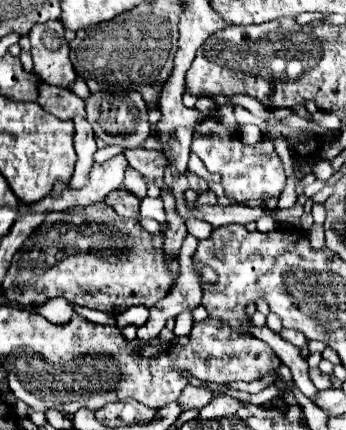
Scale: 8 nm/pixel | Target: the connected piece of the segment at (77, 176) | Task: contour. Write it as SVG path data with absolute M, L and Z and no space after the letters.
M76 118L74 128L76 128L74 148L78 154L78 162L76 162L76 170L74 170L70 184L72 184L72 188L82 188L88 182L88 172L92 170L92 164L94 164L92 156L98 150L98 146L96 146L92 126L88 124L86 118Z

